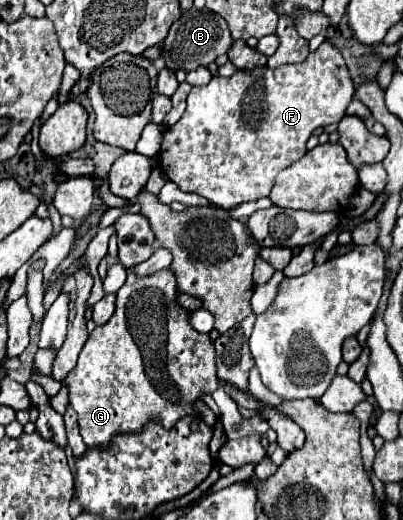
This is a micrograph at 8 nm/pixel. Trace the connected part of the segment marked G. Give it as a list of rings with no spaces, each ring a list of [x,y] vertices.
[[[133,267],[127,269],[127,281],[117,291],[113,317],[105,325],[95,327],[79,355],[77,367],[63,383],[67,385],[69,403],[77,413],[81,437],[87,447],[105,447],[113,435],[139,431],[149,419],[157,419],[163,427],[171,427],[185,415],[203,417],[195,403],[219,387],[215,375],[215,347],[209,335],[191,327],[189,313],[177,303],[177,285],[171,269],[161,269],[147,277],[135,275]]]

